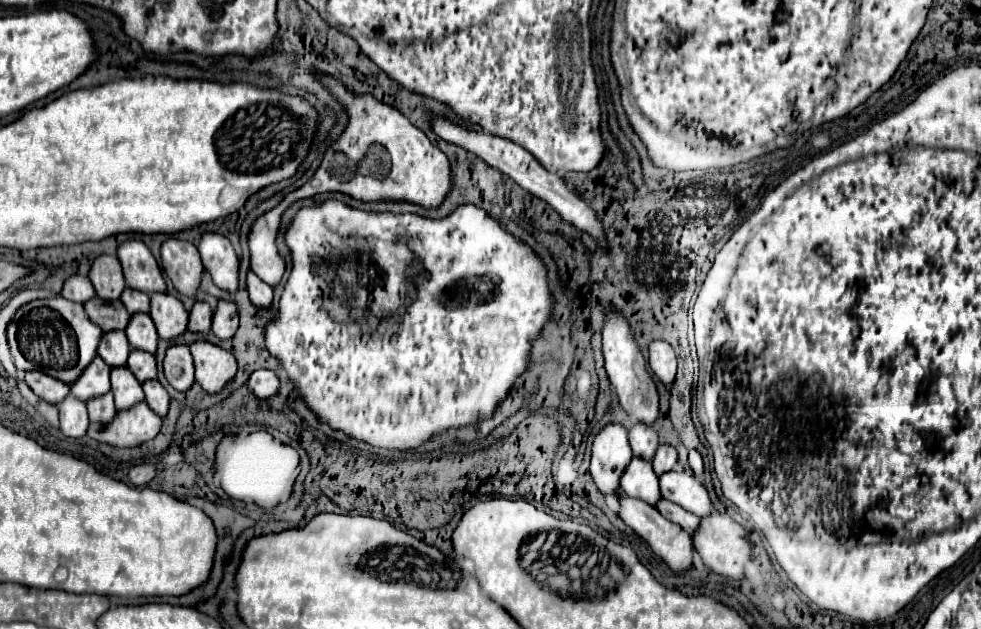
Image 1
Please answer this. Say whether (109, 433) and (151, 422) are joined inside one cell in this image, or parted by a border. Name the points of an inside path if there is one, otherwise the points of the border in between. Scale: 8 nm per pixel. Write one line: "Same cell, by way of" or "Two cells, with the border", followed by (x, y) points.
Same cell, by way of (112, 436), (126, 439)

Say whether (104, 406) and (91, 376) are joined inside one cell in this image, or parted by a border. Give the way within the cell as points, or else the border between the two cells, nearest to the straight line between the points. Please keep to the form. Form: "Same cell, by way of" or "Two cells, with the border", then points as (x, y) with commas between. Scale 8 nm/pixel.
Two cells, with the border (86, 402), (92, 399), (92, 397), (99, 397), (100, 395), (105, 395), (106, 393), (111, 392)

